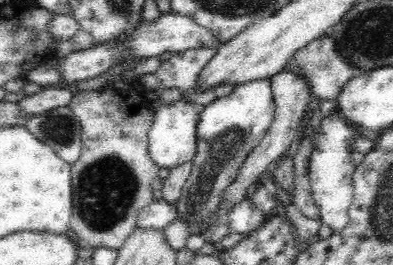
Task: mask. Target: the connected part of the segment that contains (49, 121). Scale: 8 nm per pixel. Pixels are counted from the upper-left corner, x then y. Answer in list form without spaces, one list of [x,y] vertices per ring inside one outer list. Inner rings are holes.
[[[69,106],[47,110],[28,117],[25,127],[46,143],[64,163],[72,166],[82,151],[82,127]]]

